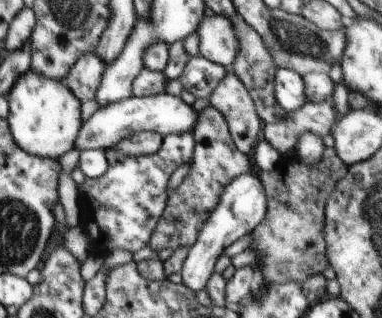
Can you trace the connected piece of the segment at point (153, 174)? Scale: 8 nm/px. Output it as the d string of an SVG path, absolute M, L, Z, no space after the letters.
M186 133L163 137L161 149L153 155L133 157L113 149L105 151L109 164L107 172L100 178L87 178L84 184L77 186L81 207L79 224L90 239L90 256L107 258L116 249L127 250L133 254L149 246L157 222L168 202L169 179L176 169L192 160L194 145L194 137L191 133Z

